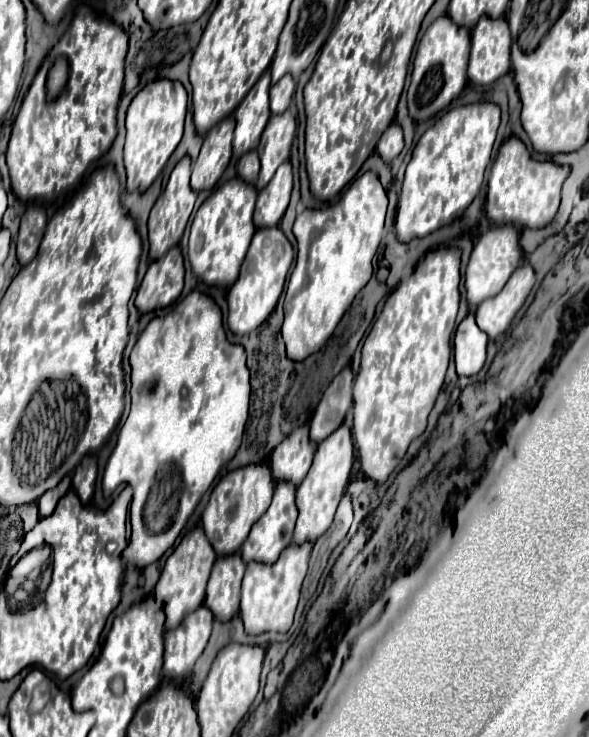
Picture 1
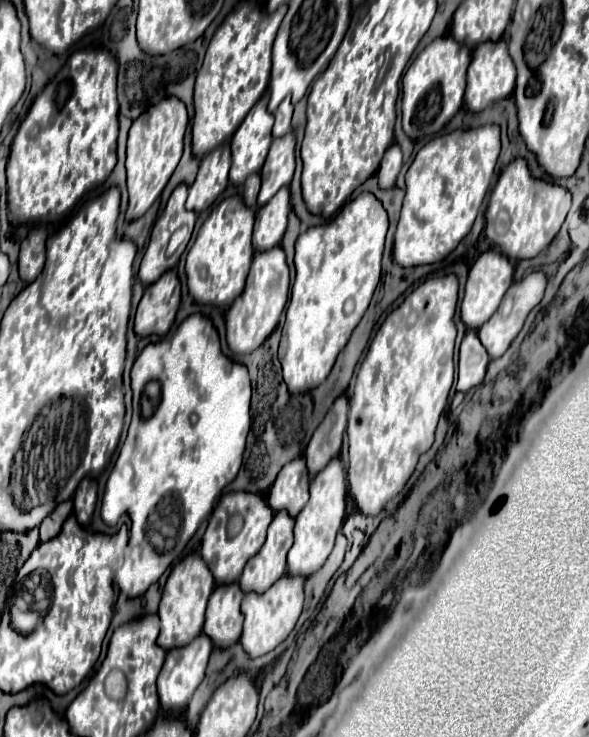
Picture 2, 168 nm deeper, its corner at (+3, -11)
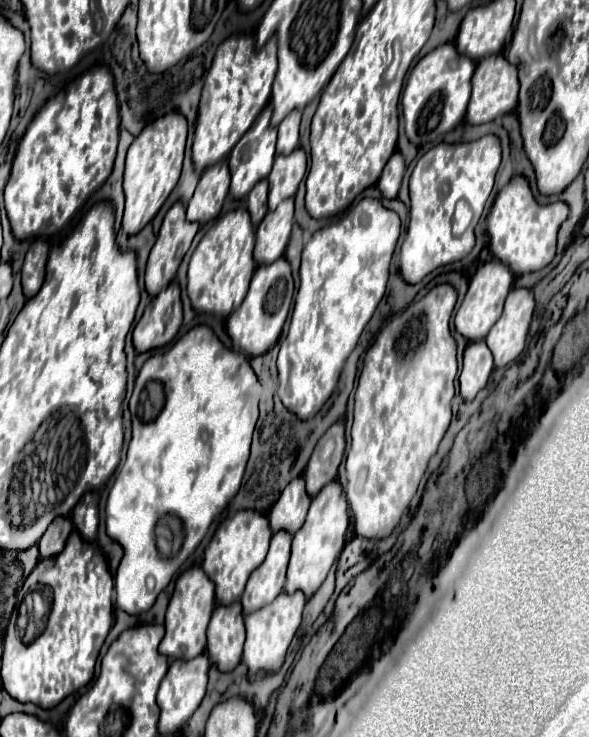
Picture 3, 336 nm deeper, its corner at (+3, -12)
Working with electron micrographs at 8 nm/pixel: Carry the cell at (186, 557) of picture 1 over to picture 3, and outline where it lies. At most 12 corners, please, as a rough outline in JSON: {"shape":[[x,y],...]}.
{"shape":[[200,566],[176,580],[160,652],[192,660],[206,650],[216,608]]}

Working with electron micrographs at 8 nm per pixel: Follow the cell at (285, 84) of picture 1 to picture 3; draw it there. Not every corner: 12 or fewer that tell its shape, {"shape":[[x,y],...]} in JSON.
{"shape":[[300,110],[278,126],[276,154],[290,154],[300,142]]}

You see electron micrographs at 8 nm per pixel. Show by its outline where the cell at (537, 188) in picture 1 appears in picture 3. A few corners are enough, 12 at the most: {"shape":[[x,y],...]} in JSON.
{"shape":[[514,176],[486,218],[514,276],[556,256],[564,202],[540,206]]}

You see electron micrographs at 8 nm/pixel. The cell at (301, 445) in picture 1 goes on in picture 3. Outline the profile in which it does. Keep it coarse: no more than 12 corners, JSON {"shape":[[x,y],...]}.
{"shape":[[304,480],[284,488],[268,514],[272,532],[296,534],[310,496]]}

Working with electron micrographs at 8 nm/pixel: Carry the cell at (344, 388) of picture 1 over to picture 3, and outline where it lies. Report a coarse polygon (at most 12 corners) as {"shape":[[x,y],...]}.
{"shape":[[344,424],[320,438],[304,472],[306,492],[316,496],[336,480],[344,456]]}

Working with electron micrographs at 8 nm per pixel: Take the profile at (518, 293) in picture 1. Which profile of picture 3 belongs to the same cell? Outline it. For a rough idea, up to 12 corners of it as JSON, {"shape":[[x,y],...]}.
{"shape":[[514,288],[484,340],[496,368],[522,354],[532,292]]}

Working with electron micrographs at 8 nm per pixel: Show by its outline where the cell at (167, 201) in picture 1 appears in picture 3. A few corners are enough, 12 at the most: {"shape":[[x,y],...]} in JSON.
{"shape":[[176,202],[166,214],[148,258],[152,298],[174,280],[178,248],[198,226]]}

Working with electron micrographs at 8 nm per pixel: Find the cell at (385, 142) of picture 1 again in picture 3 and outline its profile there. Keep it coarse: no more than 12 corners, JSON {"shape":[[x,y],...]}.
{"shape":[[400,152],[384,166],[378,188],[384,198],[398,196],[404,170]]}

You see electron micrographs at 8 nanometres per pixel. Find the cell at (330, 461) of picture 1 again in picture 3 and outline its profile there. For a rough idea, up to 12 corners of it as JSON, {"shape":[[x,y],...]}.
{"shape":[[340,482],[326,484],[294,534],[286,594],[310,598],[350,524]]}

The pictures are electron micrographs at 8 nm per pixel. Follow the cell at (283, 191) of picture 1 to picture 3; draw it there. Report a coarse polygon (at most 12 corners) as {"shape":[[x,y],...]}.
{"shape":[[294,200],[268,212],[256,230],[256,264],[284,256]]}

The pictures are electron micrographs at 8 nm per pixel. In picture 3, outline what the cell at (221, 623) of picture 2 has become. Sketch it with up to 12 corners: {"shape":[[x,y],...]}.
{"shape":[[240,602],[218,606],[206,651],[220,672],[232,672],[246,638]]}

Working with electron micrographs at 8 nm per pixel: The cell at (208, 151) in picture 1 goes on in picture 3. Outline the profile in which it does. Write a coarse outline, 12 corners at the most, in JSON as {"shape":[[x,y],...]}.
{"shape":[[228,160],[202,174],[186,220],[200,226],[222,210],[230,186]]}

